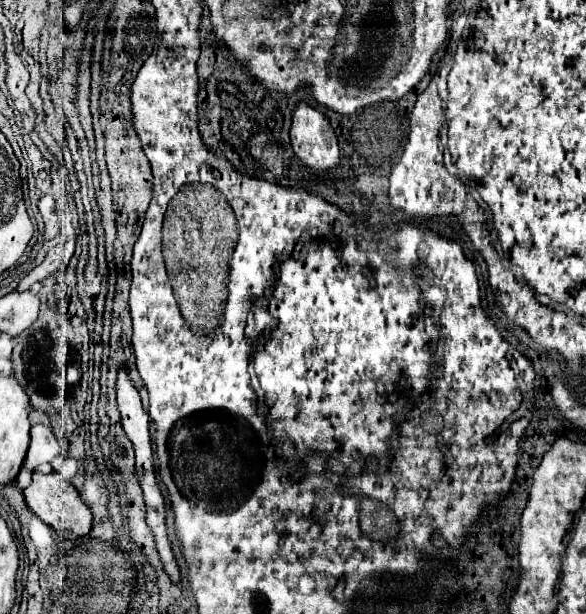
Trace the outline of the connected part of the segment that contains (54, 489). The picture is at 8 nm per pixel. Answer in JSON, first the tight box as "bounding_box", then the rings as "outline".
{"bounding_box":[25,471,93,541],"outline":[[[57,471],[47,474],[34,472],[31,485],[27,487],[25,495],[27,495],[27,505],[45,522],[45,525],[51,525],[51,529],[55,529],[61,537],[73,541],[79,537],[87,537],[89,531],[93,529],[91,509],[81,501],[77,489],[71,483],[65,483]]]}

